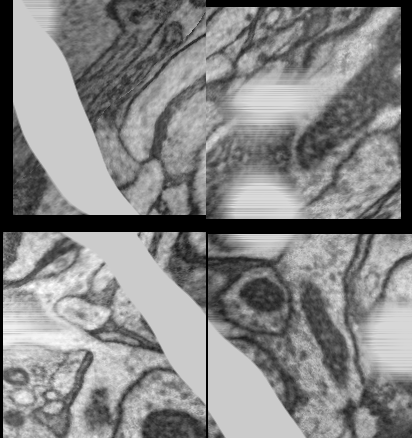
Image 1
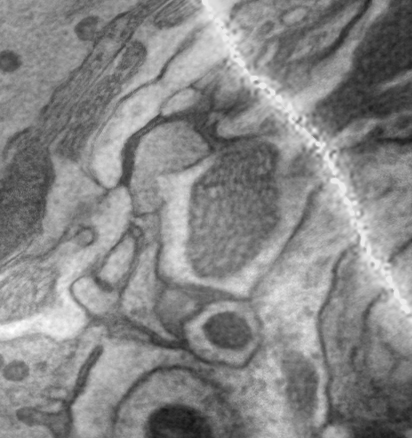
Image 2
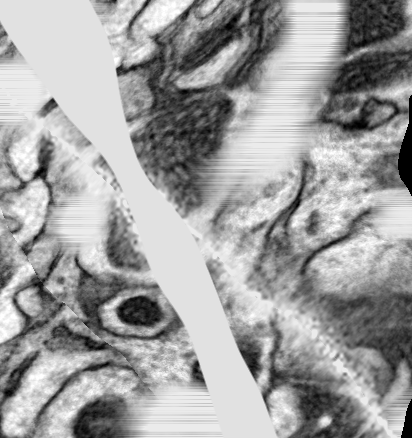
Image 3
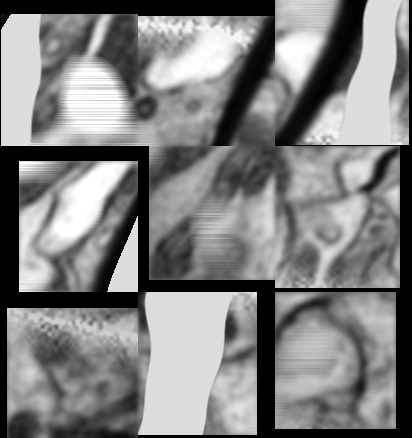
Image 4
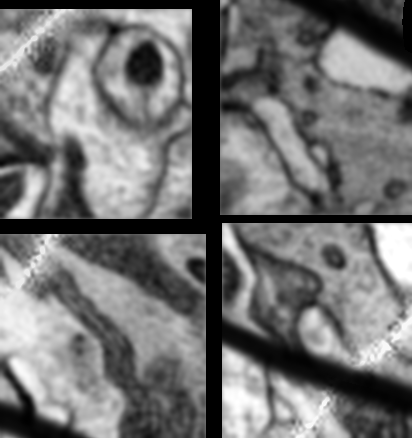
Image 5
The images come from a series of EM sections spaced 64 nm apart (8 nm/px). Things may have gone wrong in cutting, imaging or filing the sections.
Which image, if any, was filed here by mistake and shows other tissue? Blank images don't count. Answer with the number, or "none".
none

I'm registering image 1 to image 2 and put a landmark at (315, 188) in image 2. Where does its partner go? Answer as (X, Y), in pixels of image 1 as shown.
(335, 162)

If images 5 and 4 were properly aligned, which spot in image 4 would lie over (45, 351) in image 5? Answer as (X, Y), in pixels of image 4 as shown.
(263, 246)

